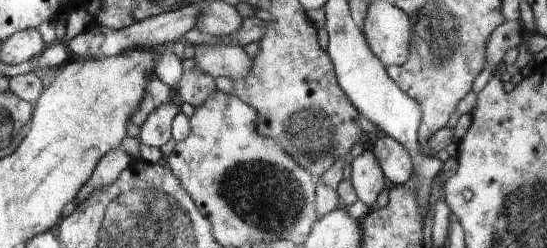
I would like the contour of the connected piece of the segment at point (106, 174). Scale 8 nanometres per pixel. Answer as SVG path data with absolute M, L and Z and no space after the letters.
M121 148L108 151L108 153L98 161L94 173L92 173L88 182L80 189L80 192L74 199L74 203L84 203L86 197L90 197L94 191L104 189L106 185L112 185L112 183L120 177L120 173L122 173L128 165L131 165L133 160L134 159L122 151Z

